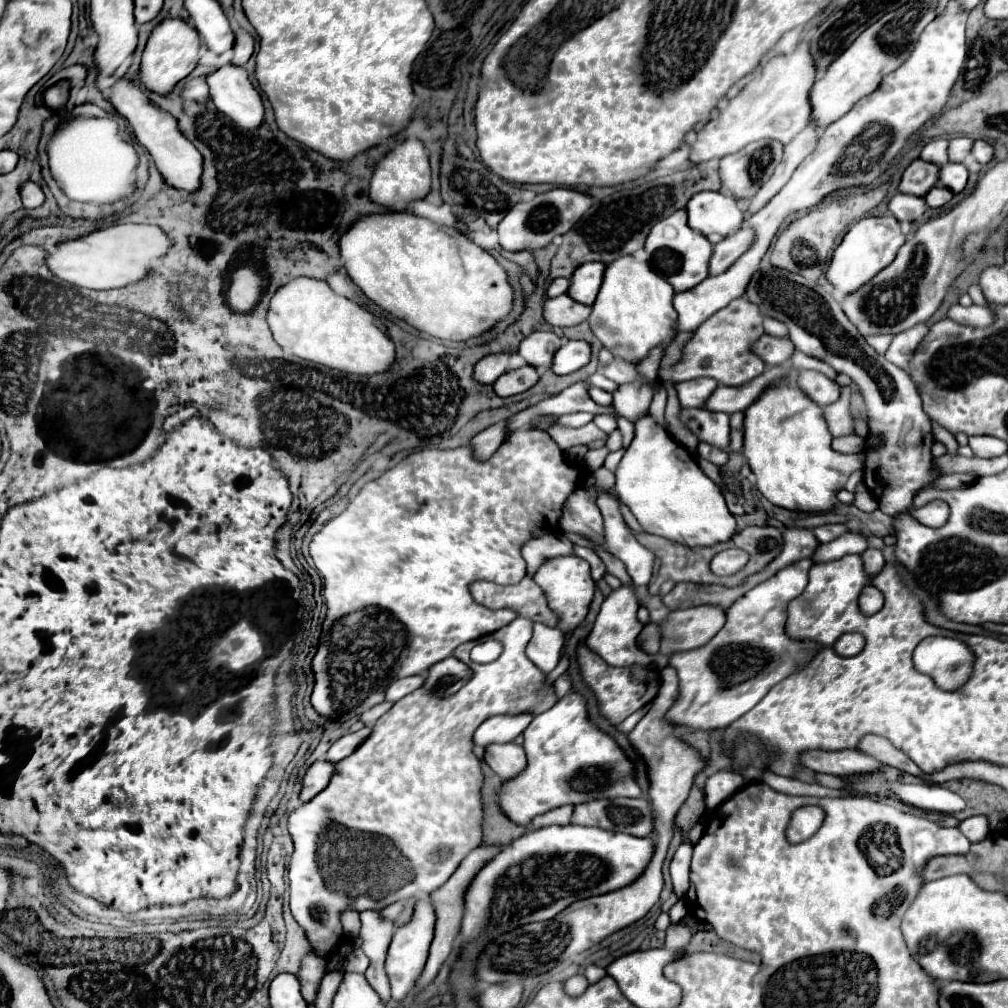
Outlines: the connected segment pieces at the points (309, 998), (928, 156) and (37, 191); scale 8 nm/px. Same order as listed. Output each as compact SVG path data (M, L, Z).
M313 951L303 959L299 983L301 983L301 993L303 993L307 1003L313 1003L317 987L319 987L323 975L325 975L325 967L327 967L327 959L315 955Z
M943 137L931 139L923 147L923 151L921 151L921 159L923 161L931 161L931 163L943 167L943 165L949 163L949 159L947 159L947 147L949 147L949 139L943 139Z
M25 181L19 191L21 191L23 207L27 207L27 209L35 209L45 201L45 195L43 195L41 187L37 183L33 183L33 181Z

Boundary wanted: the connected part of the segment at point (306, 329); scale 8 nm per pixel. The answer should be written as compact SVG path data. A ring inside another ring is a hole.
M295 277L279 287L269 303L267 325L281 347L289 347L297 357L331 369L373 375L387 371L395 357L387 327L359 303L337 295L321 279Z

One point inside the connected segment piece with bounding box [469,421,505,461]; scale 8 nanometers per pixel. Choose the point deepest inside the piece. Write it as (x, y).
(487, 442)

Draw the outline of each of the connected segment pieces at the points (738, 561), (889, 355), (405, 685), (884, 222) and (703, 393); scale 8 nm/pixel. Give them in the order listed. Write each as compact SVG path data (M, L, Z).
M727 549L713 557L711 571L715 575L735 575L749 563L749 553L741 549Z
M915 325L911 329L895 335L893 343L885 351L885 359L889 359L891 363L895 363L897 367L901 367L903 371L909 373L909 363L911 363L913 351L919 347L919 343L927 335L927 331L929 331L927 325Z
M413 675L413 677L405 677L405 679L397 679L389 685L387 689L387 701L395 703L399 701L401 697L413 693L415 689L419 689L421 685L425 683L425 675Z
M893 215L865 217L849 229L841 245L835 249L829 271L827 271L827 279L839 289L839 293L849 295L857 291L863 283L867 283L873 275L877 275L883 267L887 267L895 259L903 243L905 243L905 235L901 231L899 221Z
M699 377L699 379L691 379L691 381L683 381L683 383L675 383L675 391L679 397L681 407L701 407L705 403L705 399L715 391L719 383L715 379L709 377Z

